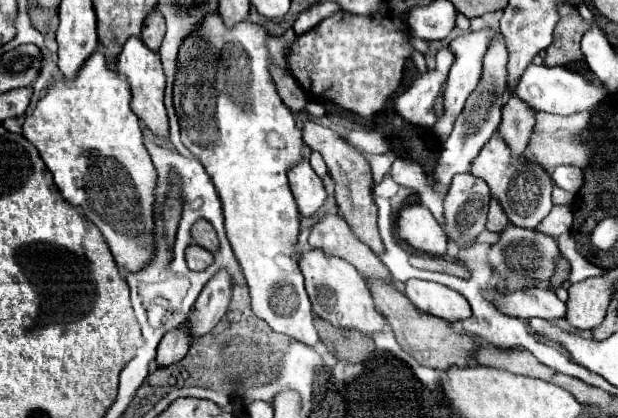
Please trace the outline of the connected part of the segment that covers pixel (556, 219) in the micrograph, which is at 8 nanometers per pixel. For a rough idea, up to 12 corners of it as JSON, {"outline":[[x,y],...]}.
{"outline":[[556,205],[536,227],[538,233],[560,237],[572,227],[568,207]]}

